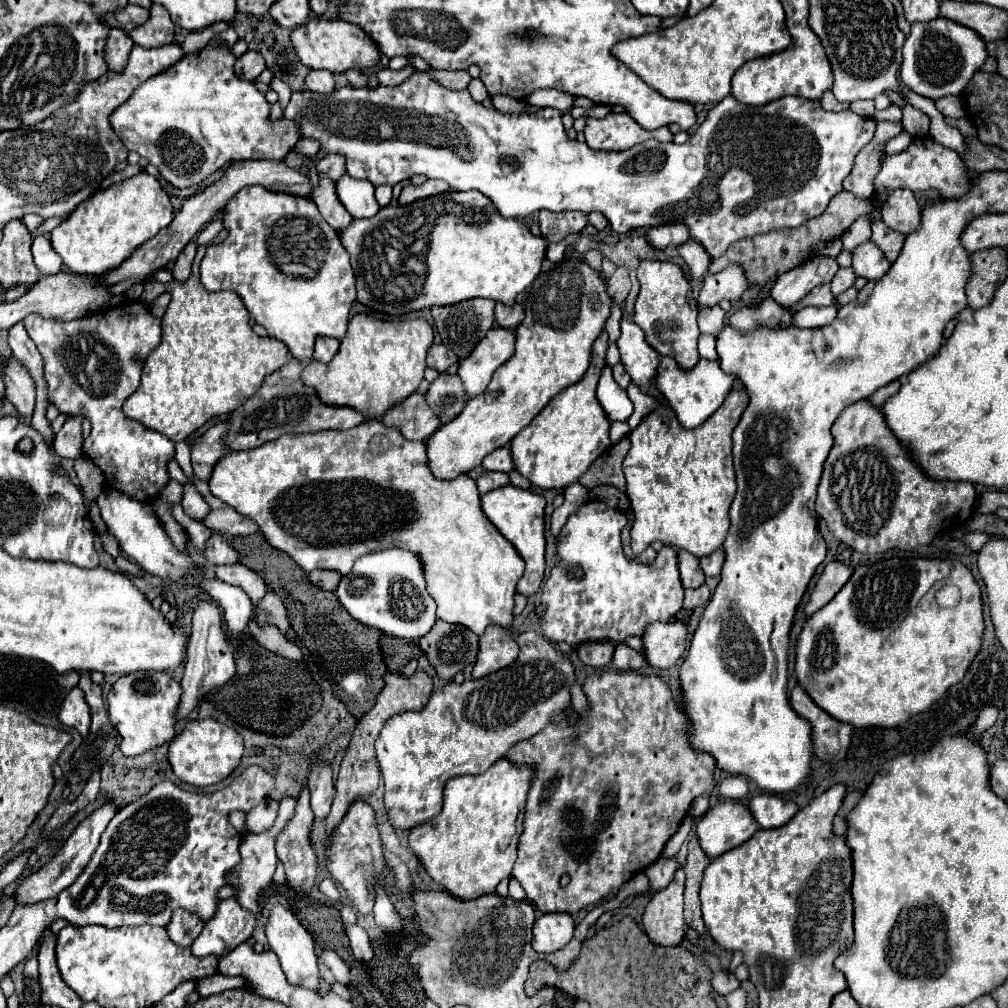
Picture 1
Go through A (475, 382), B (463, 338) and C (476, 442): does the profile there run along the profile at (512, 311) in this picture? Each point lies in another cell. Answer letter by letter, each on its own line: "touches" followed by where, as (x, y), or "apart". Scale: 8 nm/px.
A: touches (504, 327)
B: touches (493, 313)
C: touches (523, 317)

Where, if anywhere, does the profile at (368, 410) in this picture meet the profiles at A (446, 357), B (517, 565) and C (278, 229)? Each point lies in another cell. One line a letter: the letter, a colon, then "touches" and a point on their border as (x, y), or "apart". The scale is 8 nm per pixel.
A: touches (426, 355)
B: touches (373, 419)
C: touches (346, 329)

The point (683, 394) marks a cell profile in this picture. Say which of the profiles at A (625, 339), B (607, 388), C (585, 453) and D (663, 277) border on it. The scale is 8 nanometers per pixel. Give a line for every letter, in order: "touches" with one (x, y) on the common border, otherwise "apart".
A: touches (656, 368)
B: apart
C: apart
D: touches (677, 363)

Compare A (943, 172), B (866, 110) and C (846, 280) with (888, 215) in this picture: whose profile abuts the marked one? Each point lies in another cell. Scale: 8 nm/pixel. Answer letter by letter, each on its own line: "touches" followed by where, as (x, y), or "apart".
A: touches (904, 187)
B: apart
C: apart

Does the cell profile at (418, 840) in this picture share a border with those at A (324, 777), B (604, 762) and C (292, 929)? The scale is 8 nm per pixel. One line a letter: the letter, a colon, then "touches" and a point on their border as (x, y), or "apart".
A: apart
B: touches (524, 806)
C: apart

